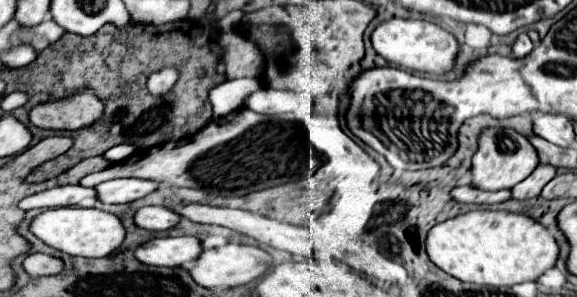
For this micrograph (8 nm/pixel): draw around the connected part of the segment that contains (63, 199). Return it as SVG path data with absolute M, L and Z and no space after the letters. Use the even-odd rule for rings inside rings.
M80 184L76 186L60 186L60 188L50 188L38 194L32 194L20 202L20 208L24 210L34 210L34 208L62 208L62 206L78 206L84 198L88 196L88 190L92 190L92 196L96 200L96 190L94 188L84 188Z

